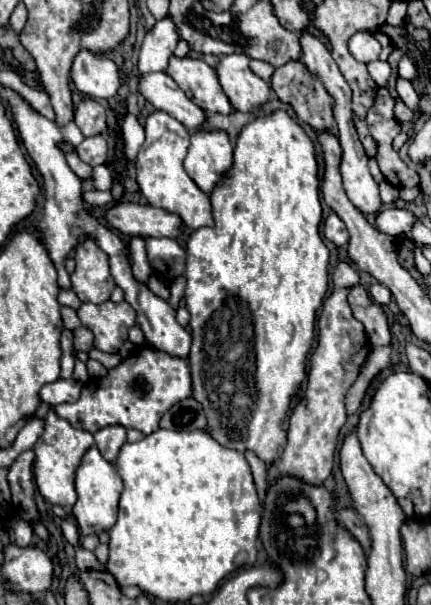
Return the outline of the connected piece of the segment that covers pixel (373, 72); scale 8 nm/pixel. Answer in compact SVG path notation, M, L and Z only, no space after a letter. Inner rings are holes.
M384 60L370 62L370 64L368 64L368 72L370 72L370 76L374 78L374 82L376 82L378 86L386 86L388 76L390 76L390 66L388 66Z

